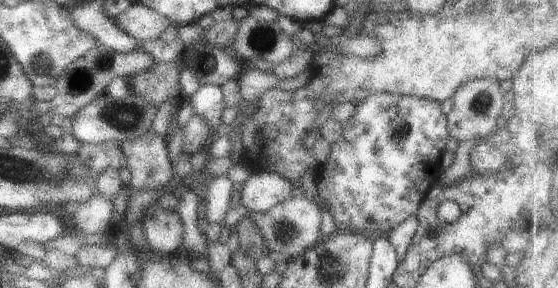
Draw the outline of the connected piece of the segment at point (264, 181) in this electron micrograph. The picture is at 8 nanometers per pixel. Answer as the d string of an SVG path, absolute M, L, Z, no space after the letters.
M255 170L243 184L240 212L266 212L292 197L294 186L279 174Z

